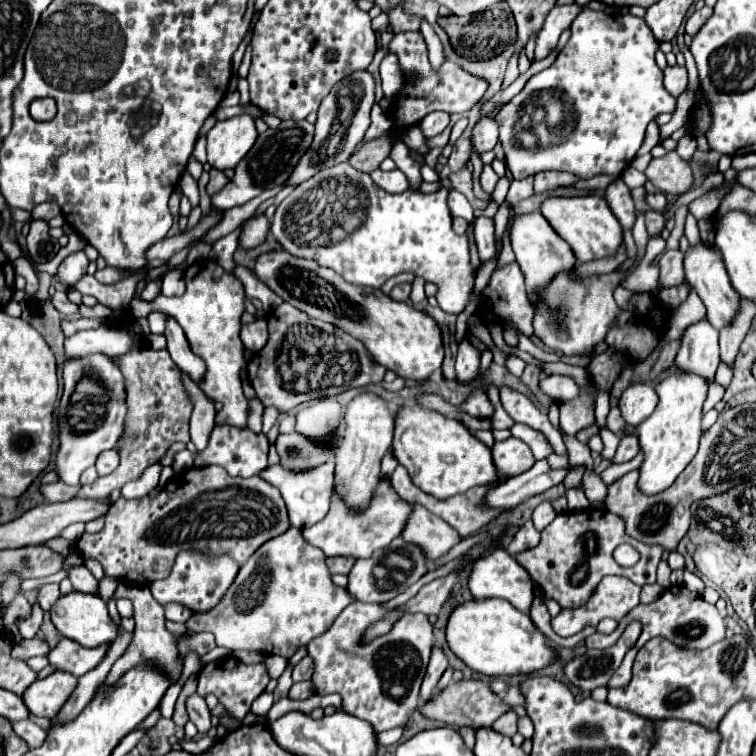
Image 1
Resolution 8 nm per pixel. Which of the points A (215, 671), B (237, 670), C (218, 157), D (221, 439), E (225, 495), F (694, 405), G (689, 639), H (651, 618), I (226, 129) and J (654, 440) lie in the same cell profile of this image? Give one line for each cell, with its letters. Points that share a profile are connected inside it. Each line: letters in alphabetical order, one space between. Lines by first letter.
A B
C I
D
E
F J
G H

